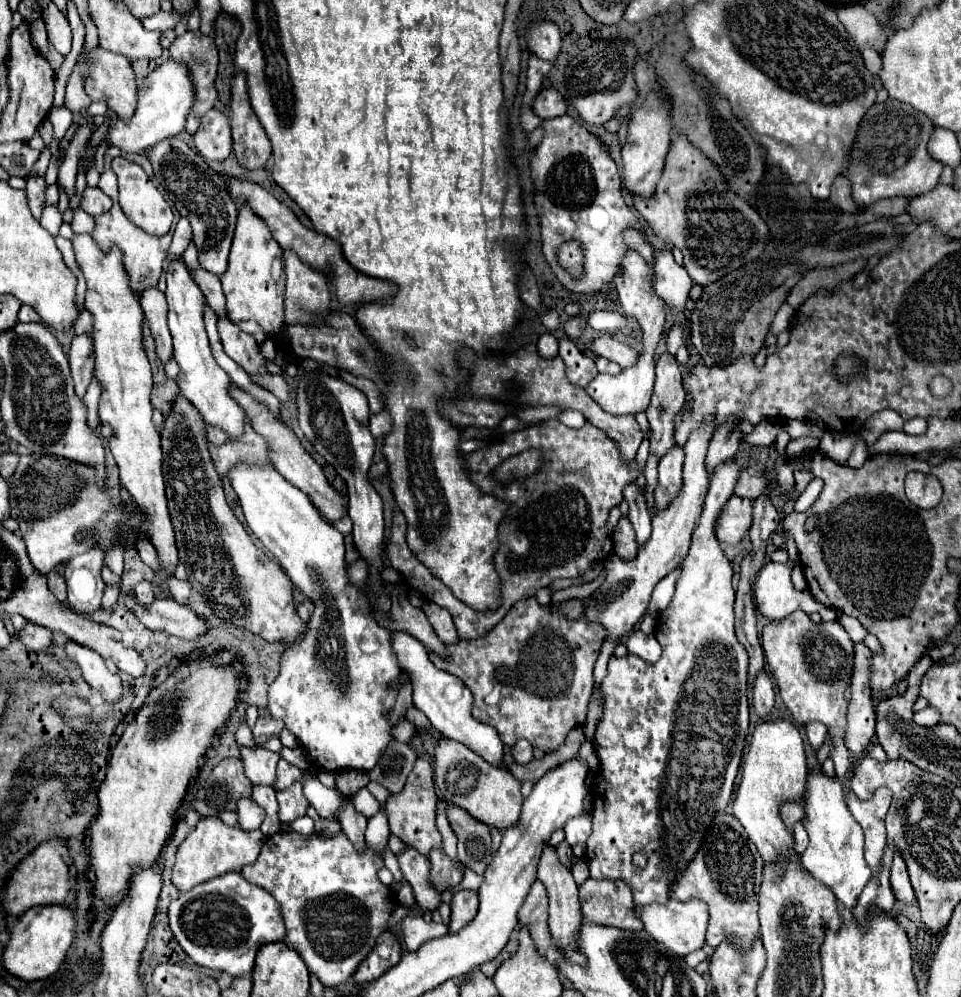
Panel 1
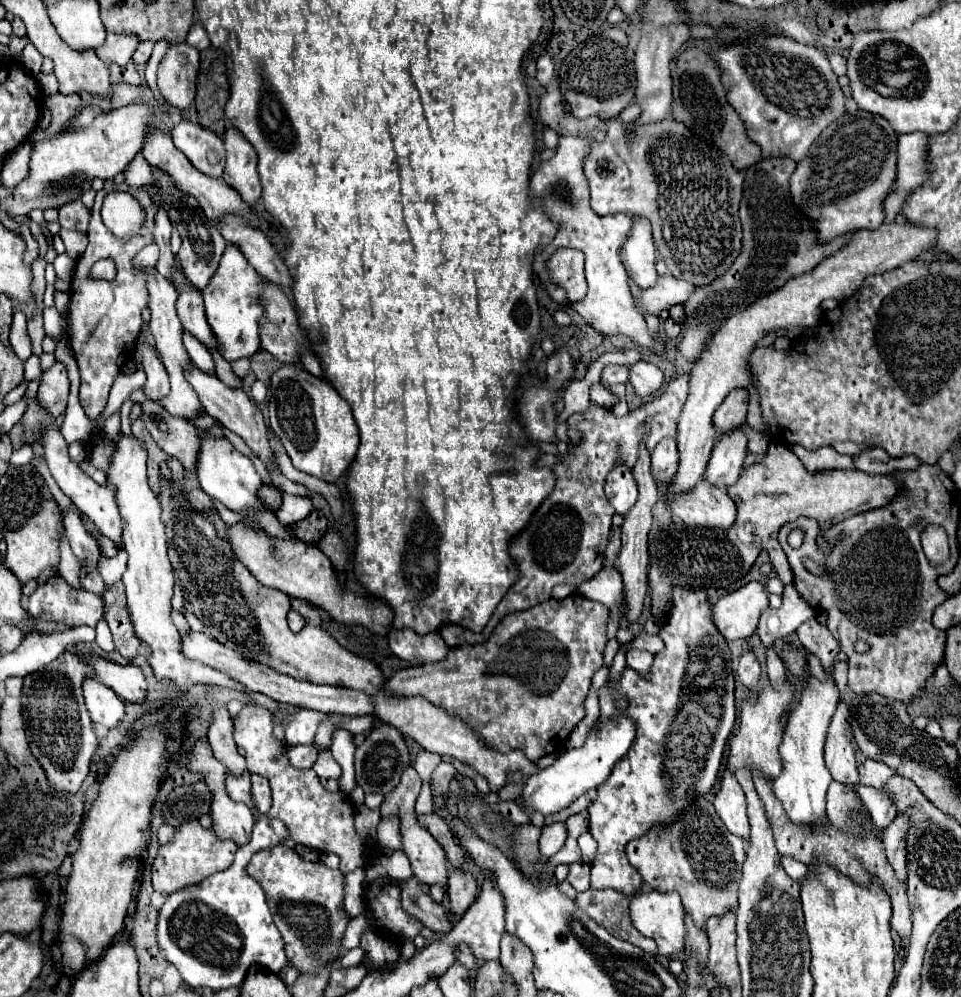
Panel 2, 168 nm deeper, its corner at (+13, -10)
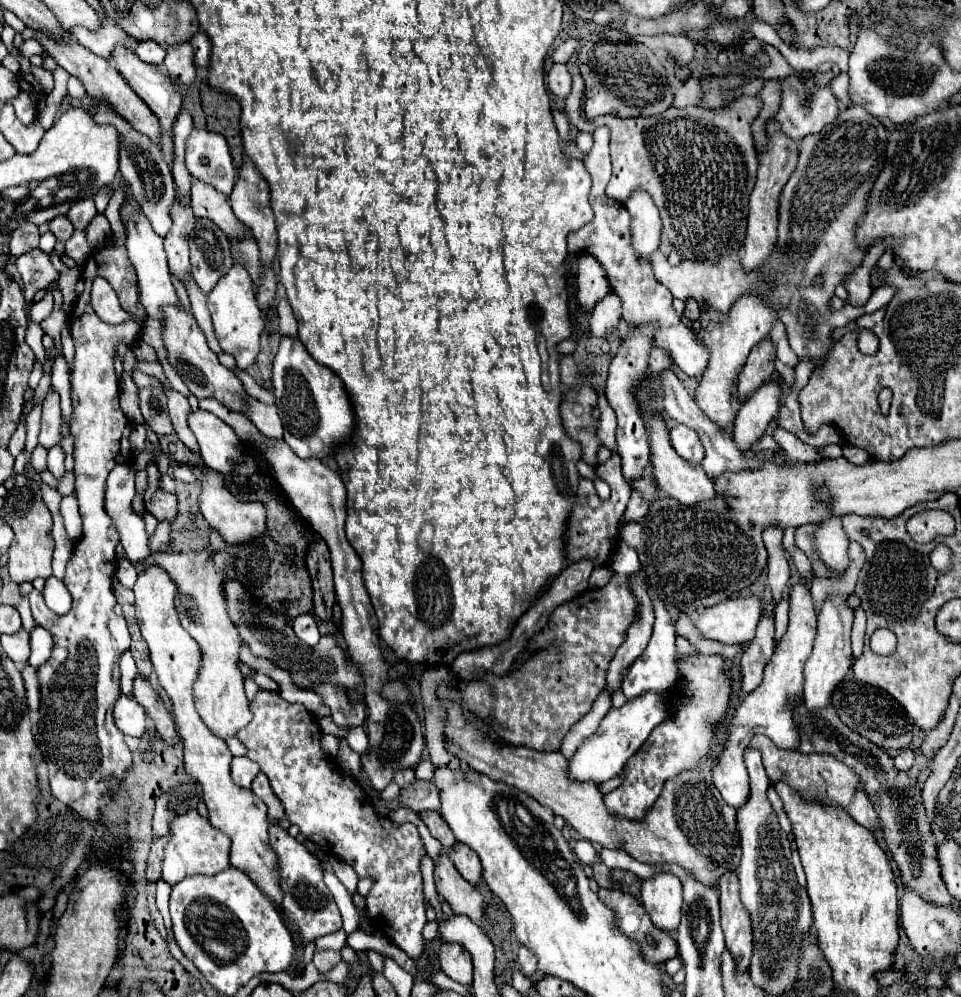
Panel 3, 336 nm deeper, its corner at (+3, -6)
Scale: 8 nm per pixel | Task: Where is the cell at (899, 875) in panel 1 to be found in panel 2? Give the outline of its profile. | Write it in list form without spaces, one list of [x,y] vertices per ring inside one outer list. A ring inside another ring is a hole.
[[[900,813],[882,835],[882,843],[886,847],[886,859],[900,883],[906,881],[906,827],[908,827],[906,817]]]

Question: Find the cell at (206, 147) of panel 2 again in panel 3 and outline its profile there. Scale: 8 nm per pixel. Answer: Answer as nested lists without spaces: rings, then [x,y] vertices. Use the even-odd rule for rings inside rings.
[[[192,129],[186,141],[186,167],[192,177],[210,183],[226,197],[236,181],[236,167],[222,135],[206,129]]]

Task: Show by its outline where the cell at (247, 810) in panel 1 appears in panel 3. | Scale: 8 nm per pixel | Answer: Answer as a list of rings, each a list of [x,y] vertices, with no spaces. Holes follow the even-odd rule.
[[[150,565],[138,575],[134,593],[136,593],[136,617],[138,617],[140,633],[150,647],[150,659],[152,659],[154,671],[158,675],[158,681],[164,687],[164,691],[168,693],[172,707],[174,707],[172,715],[174,715],[176,731],[182,737],[182,745],[184,745],[184,769],[204,789],[204,803],[208,807],[208,821],[216,829],[226,833],[232,841],[230,865],[236,867],[238,871],[248,873],[248,877],[252,877],[256,887],[262,889],[262,893],[274,901],[276,909],[284,917],[288,931],[292,933],[296,945],[300,947],[300,953],[296,955],[296,961],[292,961],[288,973],[302,975],[304,969],[300,967],[302,965],[302,941],[298,937],[300,931],[296,925],[292,925],[288,921],[288,917],[282,909],[280,869],[278,869],[278,857],[268,843],[266,805],[252,791],[234,785],[234,781],[230,777],[232,753],[228,751],[224,739],[216,737],[206,727],[206,723],[200,719],[200,715],[194,707],[192,685],[194,685],[194,681],[198,677],[198,669],[200,669],[200,647],[196,645],[196,641],[190,637],[190,633],[178,621],[178,611],[174,607],[174,597],[178,593],[178,587],[174,585],[174,581],[168,577],[168,573],[164,569]]]

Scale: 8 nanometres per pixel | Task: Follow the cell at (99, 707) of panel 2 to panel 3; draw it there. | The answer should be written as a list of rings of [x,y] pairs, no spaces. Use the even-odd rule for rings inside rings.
[[[120,695],[114,705],[114,723],[128,737],[142,737],[146,731],[146,713],[134,699]]]

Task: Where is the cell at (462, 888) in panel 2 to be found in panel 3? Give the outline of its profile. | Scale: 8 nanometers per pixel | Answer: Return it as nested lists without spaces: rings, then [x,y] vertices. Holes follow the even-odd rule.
[[[456,843],[456,847],[448,849],[448,857],[450,861],[454,863],[454,867],[458,869],[458,873],[472,885],[478,885],[478,881],[482,879],[482,867],[480,867],[480,861],[478,861],[478,855],[468,849],[468,845],[464,843]]]

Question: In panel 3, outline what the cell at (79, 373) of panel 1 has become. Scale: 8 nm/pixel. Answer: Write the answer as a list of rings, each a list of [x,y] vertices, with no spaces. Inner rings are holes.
[[[56,391],[48,393],[42,405],[42,427],[38,443],[46,449],[52,449],[60,441],[62,415],[60,415],[60,397]]]

